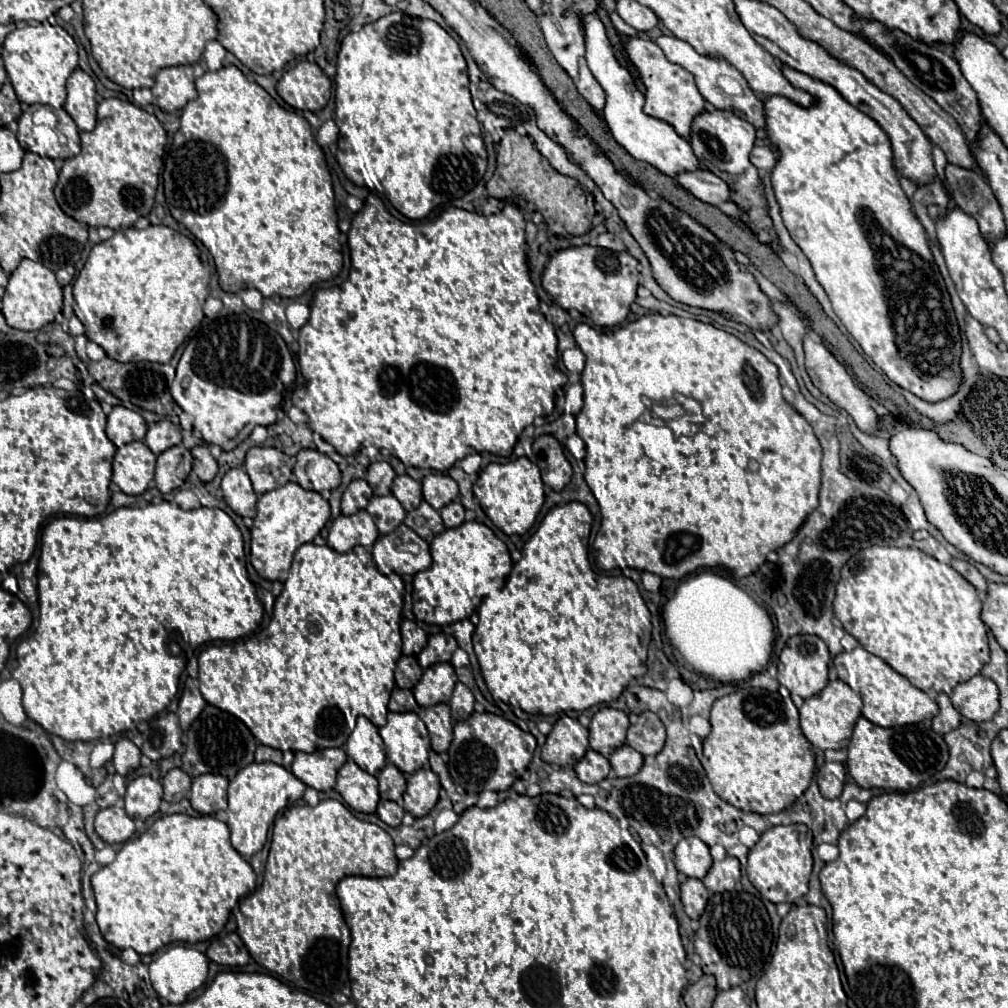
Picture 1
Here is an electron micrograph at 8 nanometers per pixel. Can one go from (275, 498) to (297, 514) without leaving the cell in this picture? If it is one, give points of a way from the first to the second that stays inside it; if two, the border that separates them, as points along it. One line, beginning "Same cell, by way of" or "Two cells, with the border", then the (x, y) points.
Same cell, by way of (282, 513)

